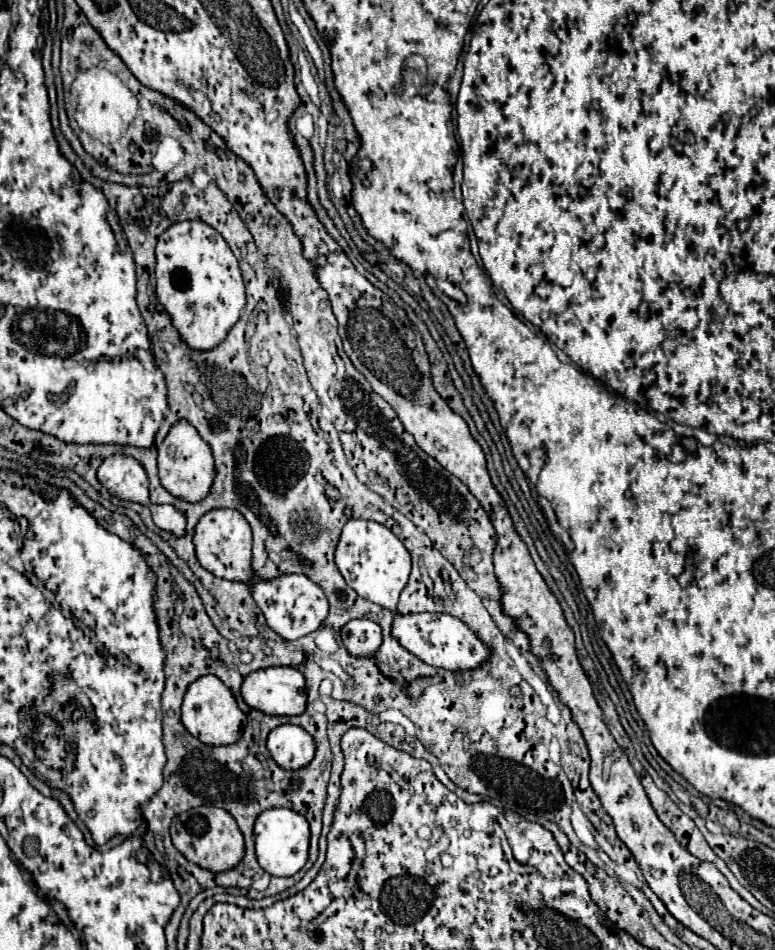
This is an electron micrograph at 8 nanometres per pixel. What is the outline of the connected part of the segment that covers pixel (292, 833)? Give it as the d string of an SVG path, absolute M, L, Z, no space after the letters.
M270 808L264 810L254 824L254 842L258 864L270 876L292 876L308 860L308 842L310 842L310 824L308 820L290 808Z

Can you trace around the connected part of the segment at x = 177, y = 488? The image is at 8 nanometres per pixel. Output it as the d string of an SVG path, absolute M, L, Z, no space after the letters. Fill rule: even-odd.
M180 420L166 436L166 440L158 446L158 472L160 482L168 492L180 496L182 500L202 500L208 494L212 484L214 460L208 444L200 438L196 428L192 428L186 420Z

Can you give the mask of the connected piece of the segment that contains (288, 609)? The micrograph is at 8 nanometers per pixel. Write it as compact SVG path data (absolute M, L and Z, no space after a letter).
M288 574L270 582L258 582L252 586L252 596L266 616L266 624L284 640L298 640L320 628L328 616L328 600L318 584L304 574Z

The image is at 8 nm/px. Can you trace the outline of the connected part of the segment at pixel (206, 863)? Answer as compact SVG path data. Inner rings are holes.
M198 806L198 808L192 808L192 810L176 816L172 820L170 834L172 834L174 846L180 850L180 854L188 862L198 864L200 868L206 868L212 874L232 870L234 866L238 866L242 862L244 852L246 852L244 838L242 838L242 832L240 832L236 820L226 810L216 808L216 806Z

